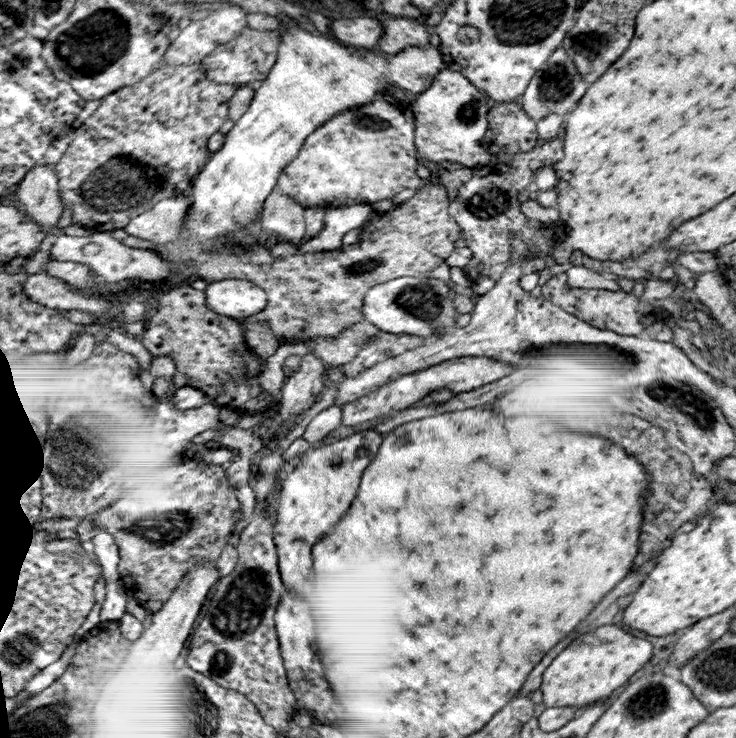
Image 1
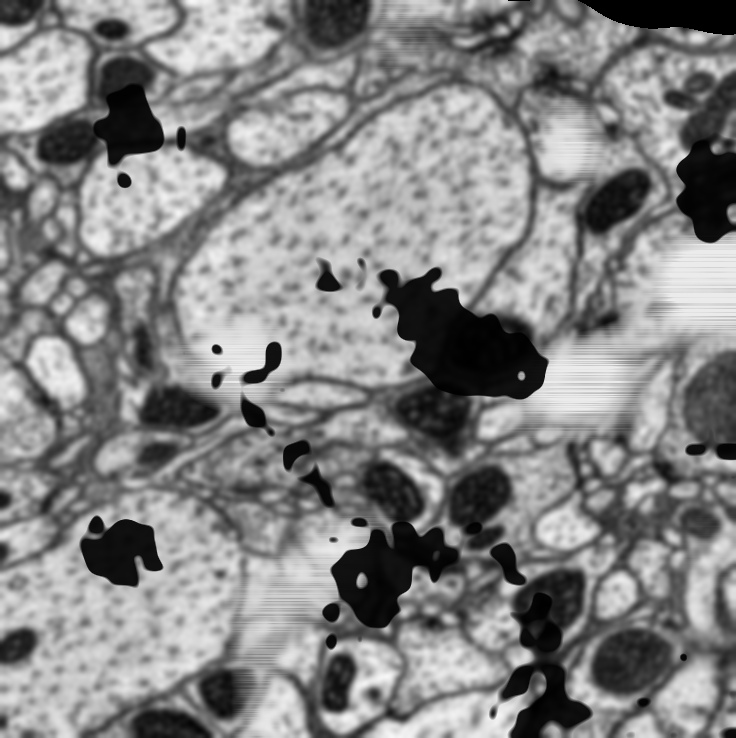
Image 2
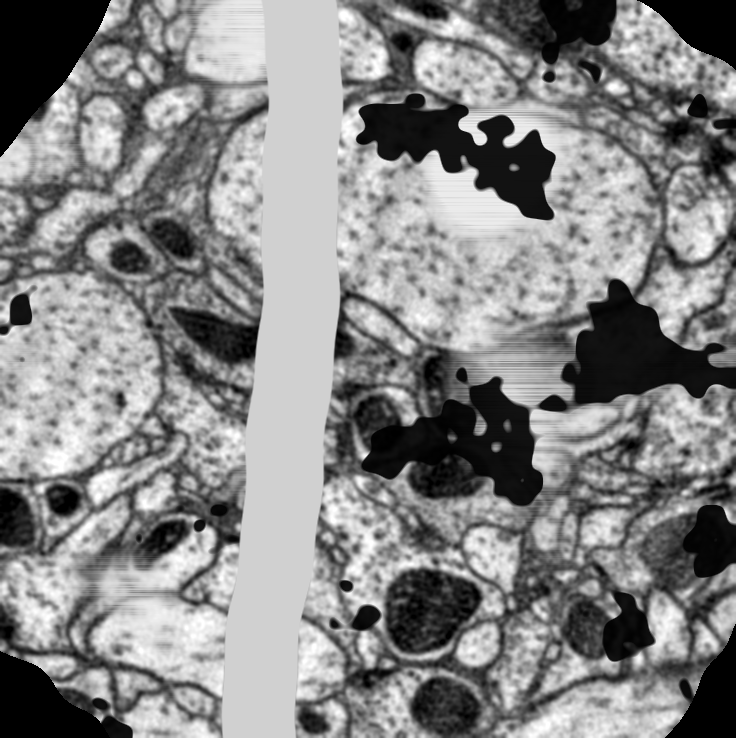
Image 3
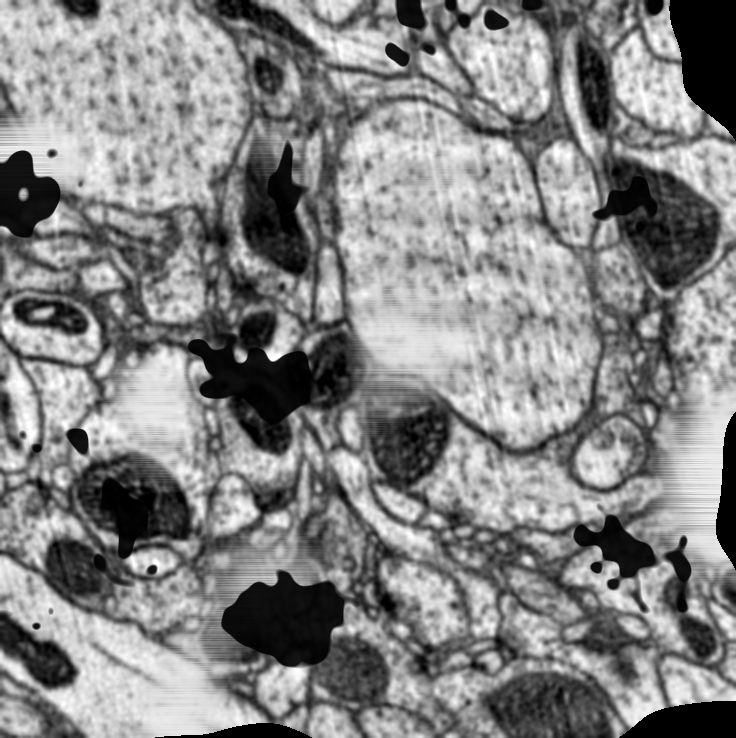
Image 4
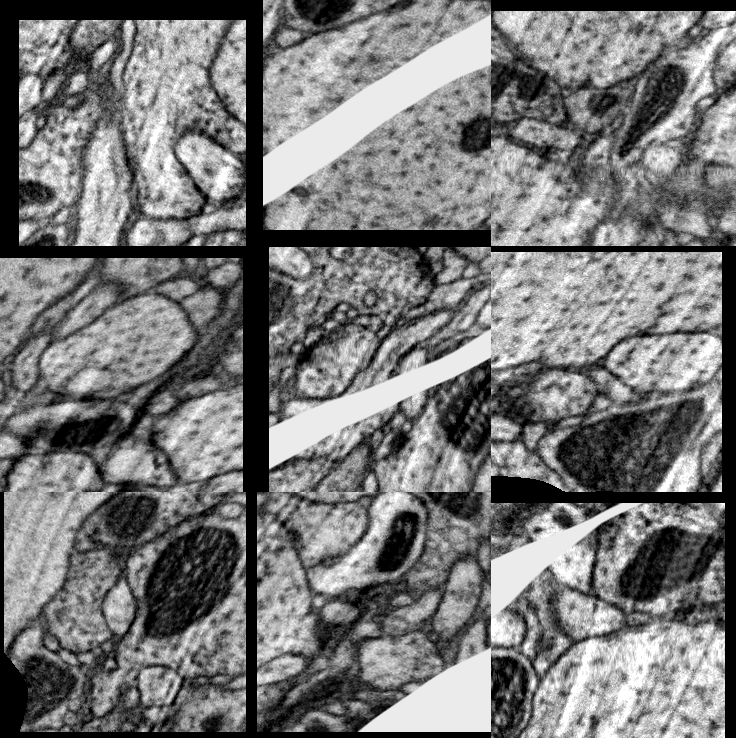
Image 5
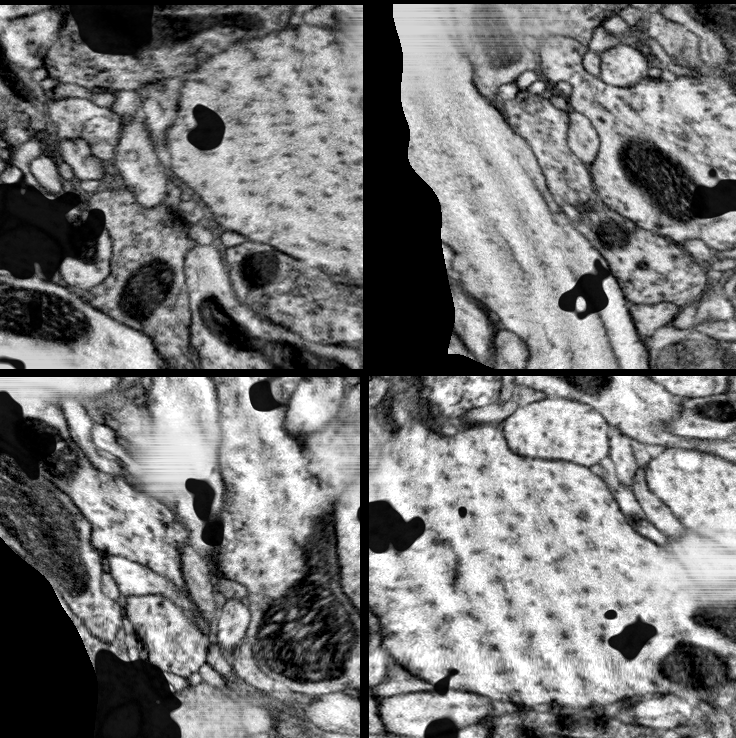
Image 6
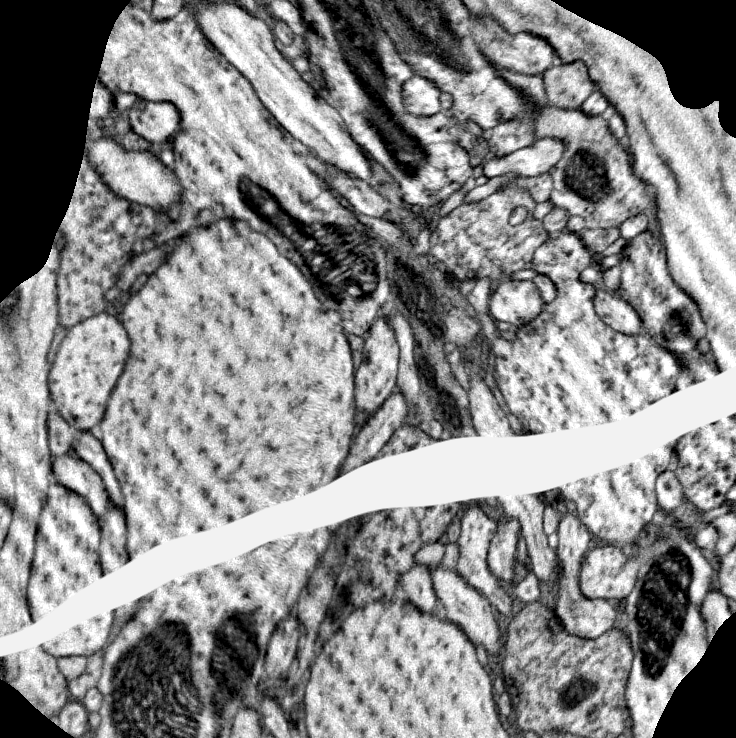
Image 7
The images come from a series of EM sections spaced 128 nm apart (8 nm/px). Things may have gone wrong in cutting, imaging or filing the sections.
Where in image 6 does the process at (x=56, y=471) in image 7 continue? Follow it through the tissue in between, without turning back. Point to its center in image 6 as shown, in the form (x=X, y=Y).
(x=657, y=512)

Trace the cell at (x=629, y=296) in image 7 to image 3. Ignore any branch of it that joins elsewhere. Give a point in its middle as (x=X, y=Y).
(x=525, y=640)

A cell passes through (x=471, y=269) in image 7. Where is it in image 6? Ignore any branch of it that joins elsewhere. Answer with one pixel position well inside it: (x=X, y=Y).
(x=208, y=727)

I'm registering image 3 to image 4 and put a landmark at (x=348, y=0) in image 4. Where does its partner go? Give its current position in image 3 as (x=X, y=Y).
(x=105, y=136)

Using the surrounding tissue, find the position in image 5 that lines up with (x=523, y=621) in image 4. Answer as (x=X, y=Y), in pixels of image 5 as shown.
(x=293, y=485)

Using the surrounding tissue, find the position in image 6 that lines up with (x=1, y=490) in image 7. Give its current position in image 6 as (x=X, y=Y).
(x=693, y=418)

